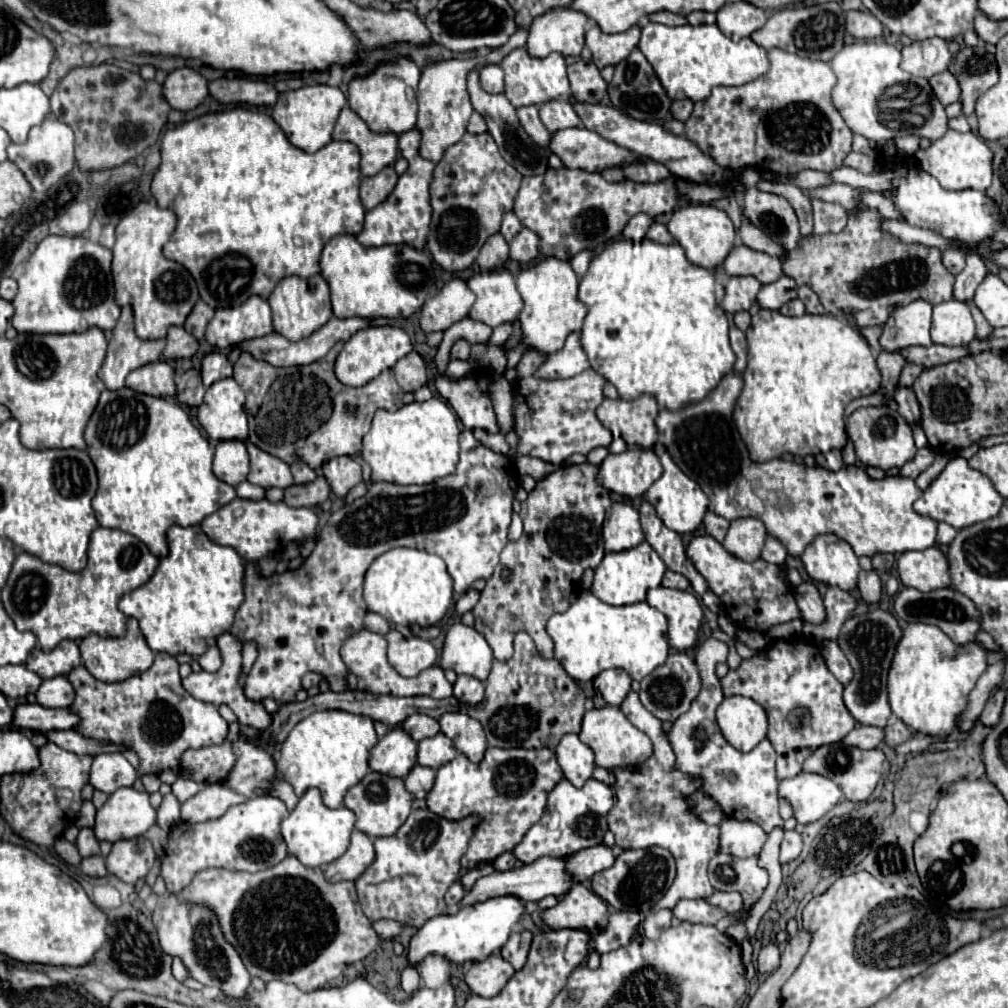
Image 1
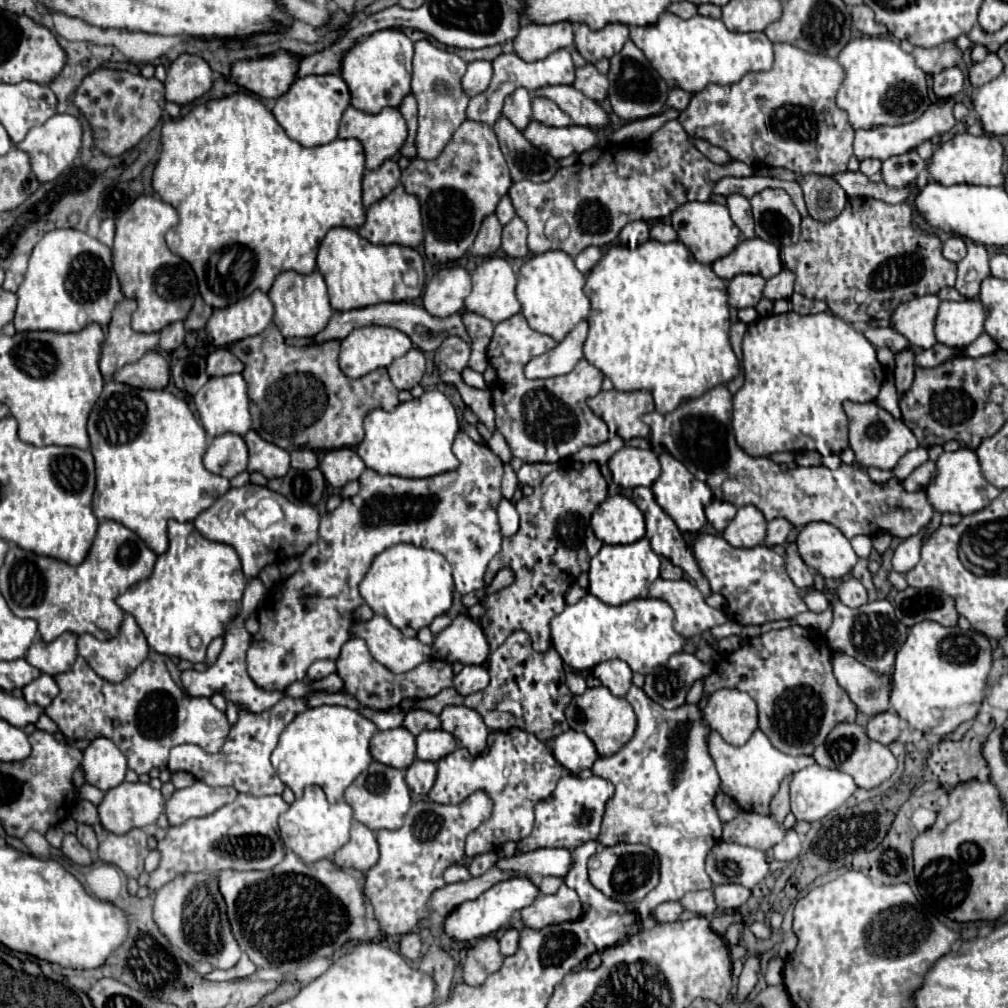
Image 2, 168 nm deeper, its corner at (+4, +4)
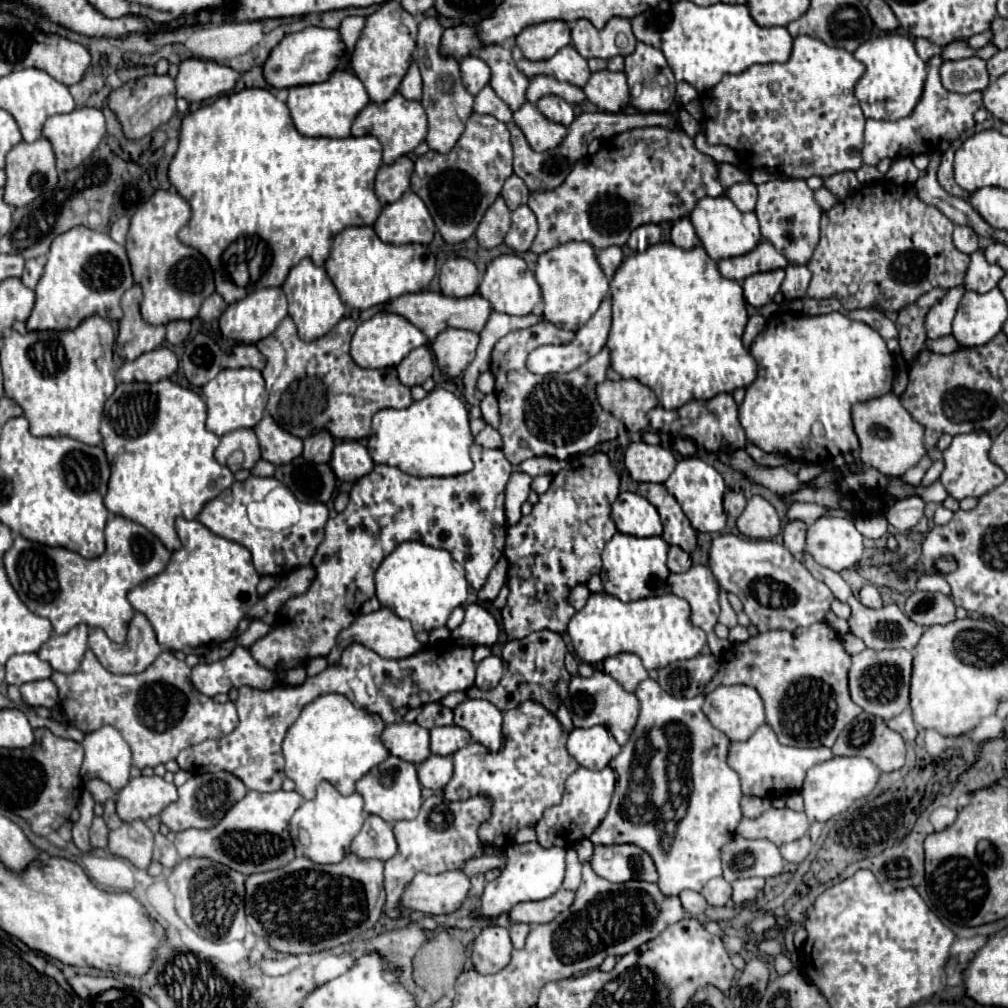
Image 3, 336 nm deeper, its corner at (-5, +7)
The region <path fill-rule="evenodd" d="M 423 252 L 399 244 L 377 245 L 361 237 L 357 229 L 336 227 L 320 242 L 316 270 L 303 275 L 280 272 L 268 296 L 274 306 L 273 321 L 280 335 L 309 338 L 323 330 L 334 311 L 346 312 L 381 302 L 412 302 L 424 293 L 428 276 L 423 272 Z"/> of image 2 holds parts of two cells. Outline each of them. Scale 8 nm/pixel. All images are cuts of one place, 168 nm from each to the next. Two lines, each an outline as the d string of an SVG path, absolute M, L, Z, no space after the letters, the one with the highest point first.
M336 227L327 231L320 242L316 259L316 270L323 275L329 301L333 311L346 312L357 308L366 308L381 302L412 302L424 293L428 276L423 272L423 252L419 249L399 244L377 245L361 237L357 229Z
M318 270L307 275L295 271L280 272L269 289L268 296L274 306L272 323L284 339L315 336L325 328L334 313L325 280Z

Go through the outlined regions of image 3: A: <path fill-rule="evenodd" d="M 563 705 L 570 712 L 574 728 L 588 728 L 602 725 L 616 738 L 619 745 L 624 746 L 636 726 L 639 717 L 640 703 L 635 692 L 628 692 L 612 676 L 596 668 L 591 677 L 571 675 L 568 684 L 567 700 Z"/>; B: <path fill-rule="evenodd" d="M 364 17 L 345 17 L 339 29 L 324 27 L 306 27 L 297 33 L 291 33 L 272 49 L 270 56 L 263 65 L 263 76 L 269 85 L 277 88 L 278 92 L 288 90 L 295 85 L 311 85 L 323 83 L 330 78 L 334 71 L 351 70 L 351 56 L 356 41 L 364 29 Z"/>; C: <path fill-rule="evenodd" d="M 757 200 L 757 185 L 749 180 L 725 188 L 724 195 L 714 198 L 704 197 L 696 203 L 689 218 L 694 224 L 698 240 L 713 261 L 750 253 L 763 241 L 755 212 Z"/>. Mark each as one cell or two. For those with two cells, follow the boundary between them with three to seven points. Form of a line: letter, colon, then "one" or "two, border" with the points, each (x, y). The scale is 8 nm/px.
A: one
B: two, border (338, 29), (339, 36), (345, 45), (345, 50), (349, 54)
C: two, border (725, 193), (743, 212), (754, 211)

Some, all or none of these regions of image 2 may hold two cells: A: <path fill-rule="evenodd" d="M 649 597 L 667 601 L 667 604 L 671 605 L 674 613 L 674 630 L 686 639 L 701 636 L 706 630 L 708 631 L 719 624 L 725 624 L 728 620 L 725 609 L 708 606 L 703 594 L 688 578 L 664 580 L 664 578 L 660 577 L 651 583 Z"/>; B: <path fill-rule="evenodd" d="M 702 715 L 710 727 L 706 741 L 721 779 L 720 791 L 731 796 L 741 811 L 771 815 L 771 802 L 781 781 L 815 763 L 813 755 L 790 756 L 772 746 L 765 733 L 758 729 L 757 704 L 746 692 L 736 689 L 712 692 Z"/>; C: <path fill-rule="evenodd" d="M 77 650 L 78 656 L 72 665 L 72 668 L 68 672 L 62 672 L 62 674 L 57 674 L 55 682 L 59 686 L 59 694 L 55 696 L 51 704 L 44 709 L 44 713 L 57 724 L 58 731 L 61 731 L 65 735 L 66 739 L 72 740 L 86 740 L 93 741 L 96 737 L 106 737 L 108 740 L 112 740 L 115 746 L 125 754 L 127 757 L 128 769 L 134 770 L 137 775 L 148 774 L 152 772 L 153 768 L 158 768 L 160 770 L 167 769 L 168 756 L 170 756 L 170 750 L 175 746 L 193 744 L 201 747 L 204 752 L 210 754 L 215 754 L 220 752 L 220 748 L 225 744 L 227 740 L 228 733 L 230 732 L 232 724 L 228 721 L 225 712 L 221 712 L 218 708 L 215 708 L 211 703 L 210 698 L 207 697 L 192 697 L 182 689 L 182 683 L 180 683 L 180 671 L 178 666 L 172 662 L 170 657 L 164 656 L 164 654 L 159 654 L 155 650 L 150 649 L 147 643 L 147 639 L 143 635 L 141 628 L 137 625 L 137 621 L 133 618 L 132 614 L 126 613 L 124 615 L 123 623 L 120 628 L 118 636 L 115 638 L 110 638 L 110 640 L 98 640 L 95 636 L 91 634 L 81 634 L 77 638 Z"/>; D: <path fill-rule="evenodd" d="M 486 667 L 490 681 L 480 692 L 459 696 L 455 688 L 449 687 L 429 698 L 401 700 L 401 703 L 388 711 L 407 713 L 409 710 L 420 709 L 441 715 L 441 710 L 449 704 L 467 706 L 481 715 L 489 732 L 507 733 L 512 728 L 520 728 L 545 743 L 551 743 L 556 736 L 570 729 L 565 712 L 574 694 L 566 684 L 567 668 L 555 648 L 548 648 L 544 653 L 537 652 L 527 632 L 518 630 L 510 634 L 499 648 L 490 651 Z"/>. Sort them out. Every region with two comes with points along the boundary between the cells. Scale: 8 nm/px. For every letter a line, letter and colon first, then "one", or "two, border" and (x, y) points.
A: one
B: two, border (710, 729), (715, 730), (732, 745), (741, 745), (758, 729)
C: two, border (150, 649), (146, 658), (128, 675), (117, 682), (104, 679), (78, 656)
D: one

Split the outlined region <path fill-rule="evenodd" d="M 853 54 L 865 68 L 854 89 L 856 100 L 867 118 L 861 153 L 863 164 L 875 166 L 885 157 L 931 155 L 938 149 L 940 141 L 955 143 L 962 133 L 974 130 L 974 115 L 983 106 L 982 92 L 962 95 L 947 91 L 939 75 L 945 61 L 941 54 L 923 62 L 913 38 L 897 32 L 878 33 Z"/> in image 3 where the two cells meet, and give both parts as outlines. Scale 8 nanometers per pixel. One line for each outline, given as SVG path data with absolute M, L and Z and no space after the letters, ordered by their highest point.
M890 32L888 35L878 33L860 45L853 53L857 61L864 64L865 73L856 82L854 95L859 101L864 117L867 119L896 121L907 117L915 109L918 100L923 96L924 81L927 77L927 65L918 55L913 38Z
M941 54L930 57L926 62L927 77L924 81L923 96L912 113L896 121L867 119L865 121L862 161L865 165L875 166L885 157L912 157L916 155L931 155L938 149L940 141L955 143L962 133L974 130L976 126L974 115L983 106L982 92L965 95L947 91L941 83L939 71L945 60Z

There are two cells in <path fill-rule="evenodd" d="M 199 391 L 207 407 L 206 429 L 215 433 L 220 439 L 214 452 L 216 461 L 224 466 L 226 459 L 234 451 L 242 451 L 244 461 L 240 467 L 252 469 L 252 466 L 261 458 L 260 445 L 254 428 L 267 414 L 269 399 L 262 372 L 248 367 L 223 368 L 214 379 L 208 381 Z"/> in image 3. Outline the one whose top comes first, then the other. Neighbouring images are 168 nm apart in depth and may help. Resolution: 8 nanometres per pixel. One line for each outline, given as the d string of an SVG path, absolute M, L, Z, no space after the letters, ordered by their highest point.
M223 368L199 391L207 407L206 429L219 438L236 429L255 428L267 414L268 390L262 372L258 369Z
M254 428L236 429L235 432L226 433L219 438L220 443L214 452L216 461L220 465L226 465L226 459L234 453L234 451L242 451L244 453L244 461L242 461L242 469L252 469L252 466L261 458L261 450L256 437Z

